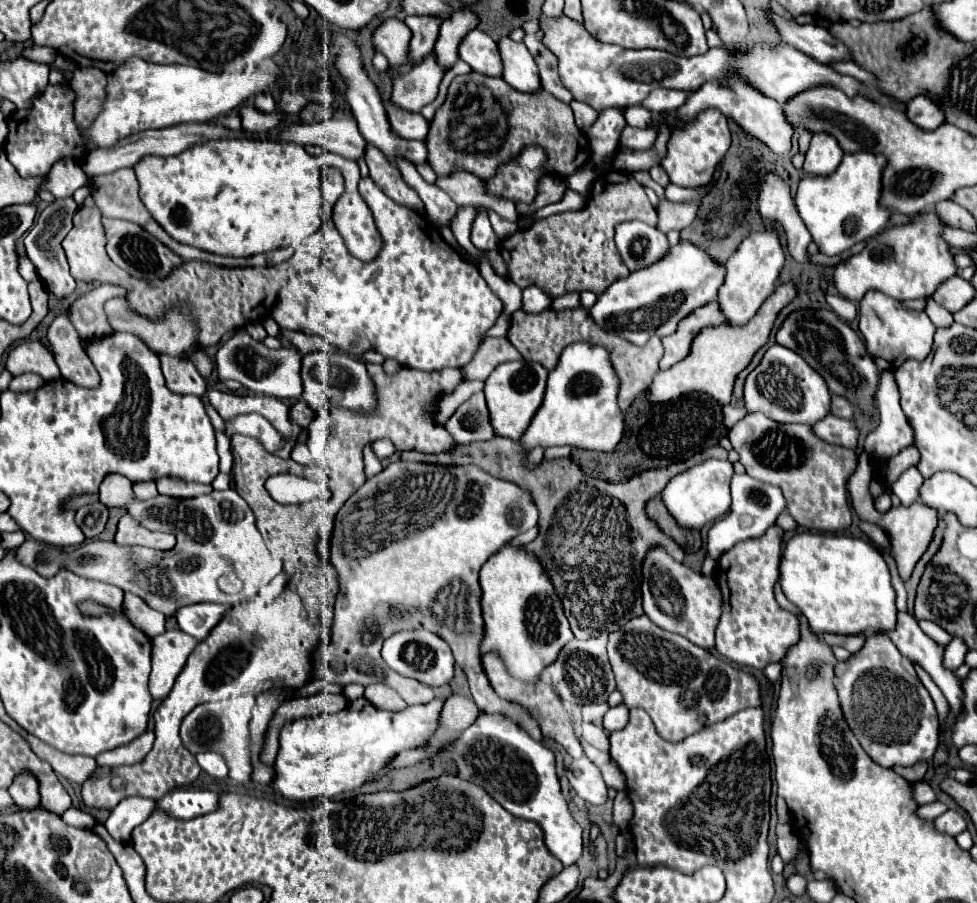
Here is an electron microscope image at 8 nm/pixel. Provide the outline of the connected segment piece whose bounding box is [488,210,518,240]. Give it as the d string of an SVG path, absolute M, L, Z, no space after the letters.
M488 210L488 218L496 235L503 240L518 231L517 224L500 218L496 212Z

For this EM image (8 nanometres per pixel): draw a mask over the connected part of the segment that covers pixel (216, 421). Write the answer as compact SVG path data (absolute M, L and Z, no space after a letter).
M202 394L202 396L200 396L200 398L202 398L202 402L204 402L204 404L205 404L206 412L207 412L208 416L210 417L210 420L212 422L214 429L226 434L224 421L220 417L218 412L212 407L210 402L208 402L208 396L206 396L206 394Z

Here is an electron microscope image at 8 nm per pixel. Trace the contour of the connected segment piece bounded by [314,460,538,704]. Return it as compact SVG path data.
M404 460L388 464L380 474L368 478L364 482L364 486L346 500L346 504L340 508L340 512L336 516L334 534L326 536L324 542L320 544L322 556L328 558L336 566L340 584L346 584L346 590L342 590L338 594L338 600L336 600L336 612L334 612L336 616L334 616L332 642L326 644L326 646L322 644L320 650L314 654L314 674L316 674L316 678L322 678L326 682L340 682L340 684L352 684L352 682L356 682L356 684L362 684L362 686L368 686L372 682L380 682L380 684L386 684L386 686L394 688L408 704L428 702L432 698L432 690L428 686L416 682L416 680L404 678L404 676L396 674L394 670L388 670L388 666L384 664L384 660L382 660L382 656L378 652L382 648L382 642L388 636L392 636L396 632L402 632L402 630L426 628L430 632L436 632L440 638L444 638L450 644L450 648L454 652L454 658L456 658L456 664L466 672L466 676L474 676L474 680L488 680L488 676L484 674L484 668L482 668L482 658L480 658L480 638L484 638L484 620L482 620L482 610L480 610L478 572L480 572L482 564L494 552L498 552L504 542L516 538L518 534L524 534L526 530L530 530L536 524L538 524L538 510L536 510L536 504L532 504L530 490L526 490L526 488L522 488L522 486L518 486L514 482L494 478L488 472L480 470L478 466L442 466L442 464L424 464L424 462L404 462Z

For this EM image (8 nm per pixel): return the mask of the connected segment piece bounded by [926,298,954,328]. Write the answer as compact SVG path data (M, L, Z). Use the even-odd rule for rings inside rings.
M932 298L928 300L928 306L926 306L926 314L930 316L930 320L934 322L936 328L946 328L954 322L952 314L948 310L944 310L940 304L936 304Z

